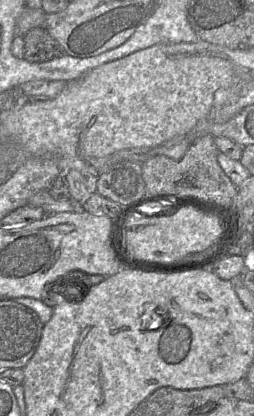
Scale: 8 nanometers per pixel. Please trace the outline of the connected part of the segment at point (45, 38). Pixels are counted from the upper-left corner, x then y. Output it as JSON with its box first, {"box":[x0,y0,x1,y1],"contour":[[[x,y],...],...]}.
{"box":[24,27,62,62],"contour":[[[35,27],[24,36],[24,59],[29,62],[46,62],[62,56],[61,45],[44,27]]]}

